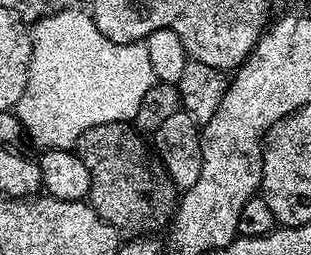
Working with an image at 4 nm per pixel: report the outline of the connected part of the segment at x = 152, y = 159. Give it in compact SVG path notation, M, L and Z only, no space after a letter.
M126 121L117 123L101 123L97 127L89 127L89 131L80 133L79 140L73 149L79 158L89 167L91 180L91 196L89 203L124 238L146 238L155 235L158 229L166 230L172 217L175 216L177 204L177 188L166 168L159 160L159 156L150 144L145 142L144 134L135 128L134 124Z

